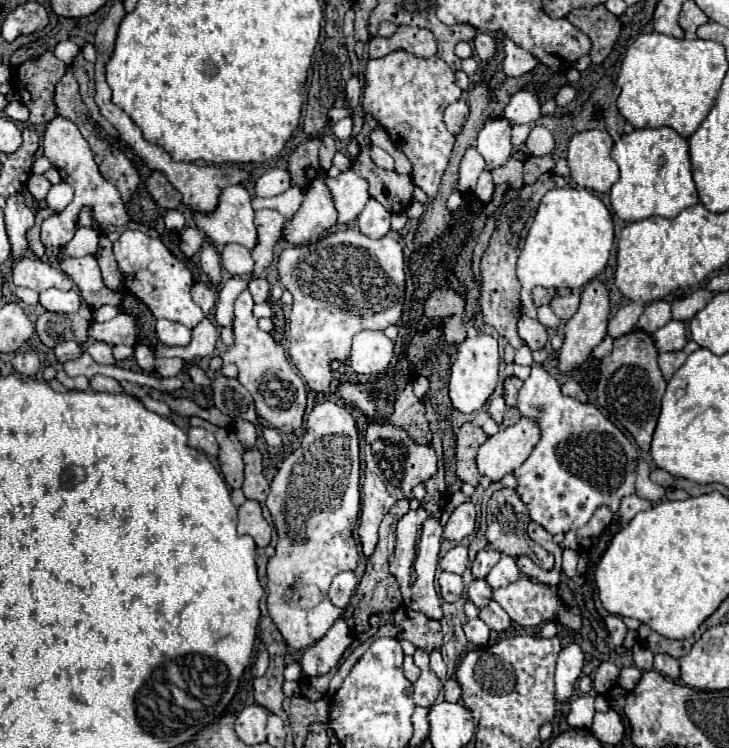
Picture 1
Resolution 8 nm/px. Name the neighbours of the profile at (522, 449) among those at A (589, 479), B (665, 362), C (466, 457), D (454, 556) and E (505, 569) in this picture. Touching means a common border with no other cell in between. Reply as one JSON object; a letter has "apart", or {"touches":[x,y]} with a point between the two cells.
{"A":{"touches":[537,441]},"B":"apart","C":{"touches":[476,456]},"D":"apart","E":"apart"}

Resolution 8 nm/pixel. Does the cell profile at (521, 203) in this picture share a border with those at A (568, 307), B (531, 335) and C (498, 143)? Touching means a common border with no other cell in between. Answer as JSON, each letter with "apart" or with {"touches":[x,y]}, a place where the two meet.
{"A":"apart","B":{"touches":[517,331]},"C":"apart"}

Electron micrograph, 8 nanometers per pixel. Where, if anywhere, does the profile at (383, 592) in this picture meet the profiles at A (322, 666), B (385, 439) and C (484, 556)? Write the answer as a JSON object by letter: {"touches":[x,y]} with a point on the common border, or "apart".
{"A":{"touches":[348,626]},"B":{"touches":[381,521]},"C":"apart"}

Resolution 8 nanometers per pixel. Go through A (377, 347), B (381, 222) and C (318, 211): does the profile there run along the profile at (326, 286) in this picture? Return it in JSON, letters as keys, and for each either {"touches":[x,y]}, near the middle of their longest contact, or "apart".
{"A":{"touches":[353,337]},"B":{"touches":[370,236]},"C":{"touches":[303,244]}}

